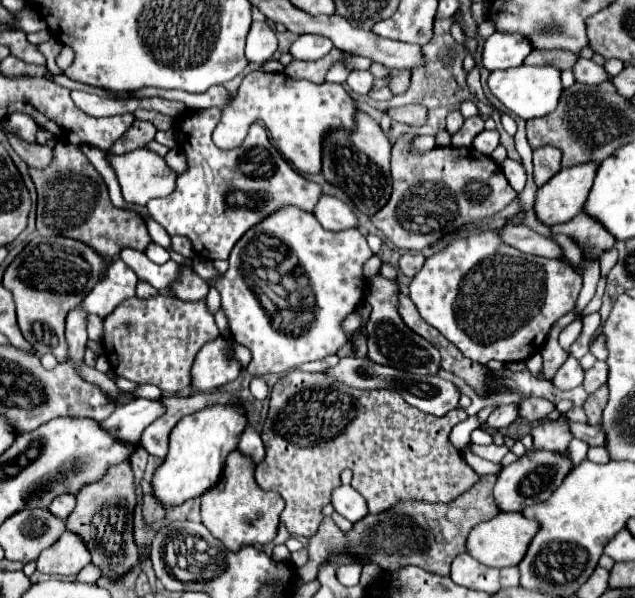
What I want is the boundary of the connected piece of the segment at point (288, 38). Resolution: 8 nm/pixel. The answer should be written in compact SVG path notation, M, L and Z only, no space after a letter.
M289 31L277 33L279 45L275 53L276 59L278 59L280 55L288 53L290 46L298 39L298 37L298 35L295 35Z

